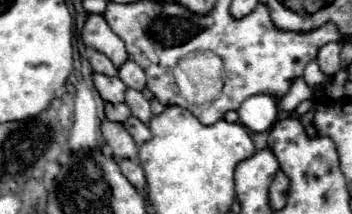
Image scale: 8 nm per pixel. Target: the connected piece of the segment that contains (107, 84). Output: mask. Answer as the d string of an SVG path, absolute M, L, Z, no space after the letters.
M94 73L94 87L96 91L100 93L100 97L104 101L110 101L110 103L124 103L124 93L126 93L126 87L124 83L118 79L118 77L108 77L108 75L100 75L100 73Z

